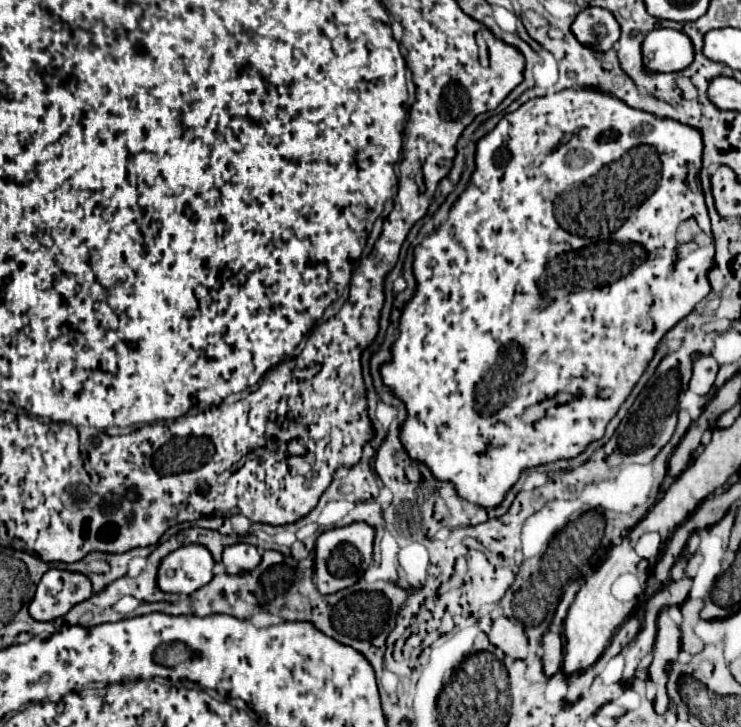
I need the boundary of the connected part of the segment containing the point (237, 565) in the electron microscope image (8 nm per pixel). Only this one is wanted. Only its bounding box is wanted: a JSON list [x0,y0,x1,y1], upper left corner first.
[223,544,261,574]

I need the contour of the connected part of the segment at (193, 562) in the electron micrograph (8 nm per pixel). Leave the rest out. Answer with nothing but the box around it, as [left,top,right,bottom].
[157,544,213,594]

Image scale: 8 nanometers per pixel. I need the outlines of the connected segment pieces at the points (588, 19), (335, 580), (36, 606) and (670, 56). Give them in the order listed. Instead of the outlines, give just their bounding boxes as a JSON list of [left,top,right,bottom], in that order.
[[571,8,619,52],[315,522,375,594],[29,570,91,622],[643,28,695,72]]

